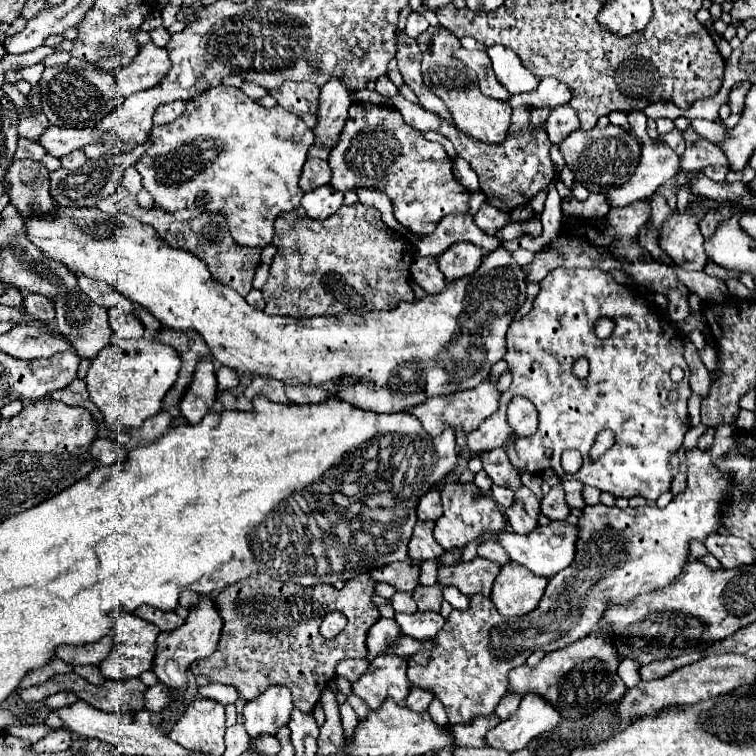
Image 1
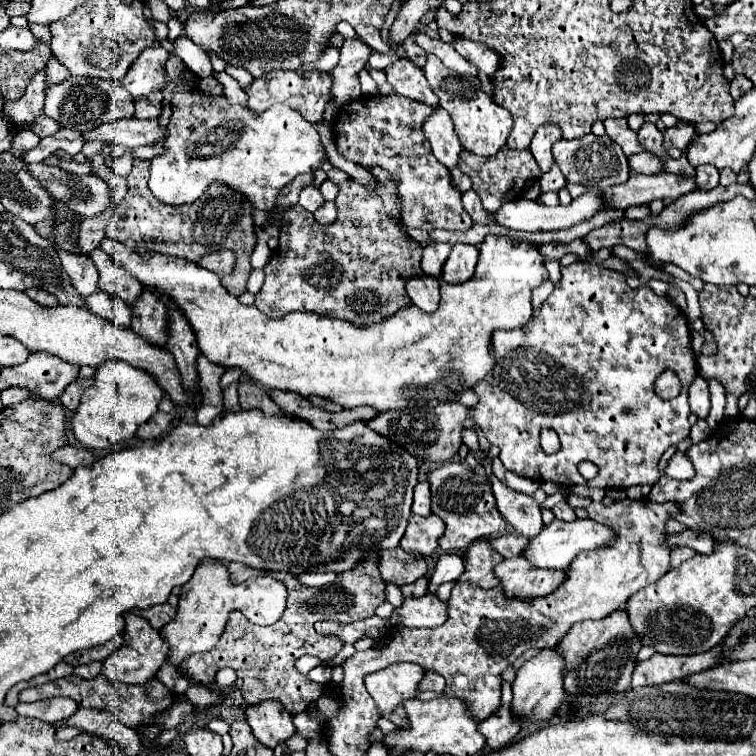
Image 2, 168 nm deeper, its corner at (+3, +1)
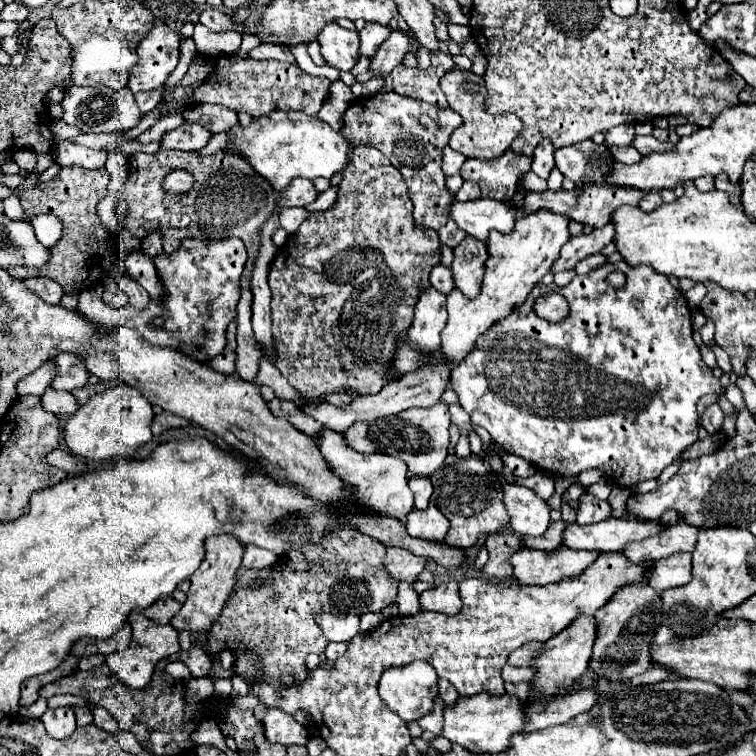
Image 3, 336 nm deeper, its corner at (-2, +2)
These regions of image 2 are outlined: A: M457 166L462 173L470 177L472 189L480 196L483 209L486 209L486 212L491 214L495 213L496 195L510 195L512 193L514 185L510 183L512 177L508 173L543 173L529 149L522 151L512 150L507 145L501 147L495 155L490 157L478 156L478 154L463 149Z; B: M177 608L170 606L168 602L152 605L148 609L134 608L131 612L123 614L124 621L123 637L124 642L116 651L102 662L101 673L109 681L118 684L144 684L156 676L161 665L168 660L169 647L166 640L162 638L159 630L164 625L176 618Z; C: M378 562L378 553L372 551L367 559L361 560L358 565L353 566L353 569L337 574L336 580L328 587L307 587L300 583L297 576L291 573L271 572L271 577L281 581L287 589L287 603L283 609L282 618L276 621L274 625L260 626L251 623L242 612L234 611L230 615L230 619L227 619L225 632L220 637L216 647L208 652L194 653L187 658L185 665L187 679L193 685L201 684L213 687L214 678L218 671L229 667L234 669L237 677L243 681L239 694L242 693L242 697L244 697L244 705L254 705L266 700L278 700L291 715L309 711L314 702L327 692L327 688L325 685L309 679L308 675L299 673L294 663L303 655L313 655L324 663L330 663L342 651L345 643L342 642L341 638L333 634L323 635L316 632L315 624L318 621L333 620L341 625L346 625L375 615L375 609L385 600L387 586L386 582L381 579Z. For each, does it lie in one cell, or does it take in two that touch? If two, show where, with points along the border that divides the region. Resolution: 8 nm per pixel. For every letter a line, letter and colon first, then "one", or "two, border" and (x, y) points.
A: one
B: two, border (131, 611), (145, 618), (158, 630)
C: one

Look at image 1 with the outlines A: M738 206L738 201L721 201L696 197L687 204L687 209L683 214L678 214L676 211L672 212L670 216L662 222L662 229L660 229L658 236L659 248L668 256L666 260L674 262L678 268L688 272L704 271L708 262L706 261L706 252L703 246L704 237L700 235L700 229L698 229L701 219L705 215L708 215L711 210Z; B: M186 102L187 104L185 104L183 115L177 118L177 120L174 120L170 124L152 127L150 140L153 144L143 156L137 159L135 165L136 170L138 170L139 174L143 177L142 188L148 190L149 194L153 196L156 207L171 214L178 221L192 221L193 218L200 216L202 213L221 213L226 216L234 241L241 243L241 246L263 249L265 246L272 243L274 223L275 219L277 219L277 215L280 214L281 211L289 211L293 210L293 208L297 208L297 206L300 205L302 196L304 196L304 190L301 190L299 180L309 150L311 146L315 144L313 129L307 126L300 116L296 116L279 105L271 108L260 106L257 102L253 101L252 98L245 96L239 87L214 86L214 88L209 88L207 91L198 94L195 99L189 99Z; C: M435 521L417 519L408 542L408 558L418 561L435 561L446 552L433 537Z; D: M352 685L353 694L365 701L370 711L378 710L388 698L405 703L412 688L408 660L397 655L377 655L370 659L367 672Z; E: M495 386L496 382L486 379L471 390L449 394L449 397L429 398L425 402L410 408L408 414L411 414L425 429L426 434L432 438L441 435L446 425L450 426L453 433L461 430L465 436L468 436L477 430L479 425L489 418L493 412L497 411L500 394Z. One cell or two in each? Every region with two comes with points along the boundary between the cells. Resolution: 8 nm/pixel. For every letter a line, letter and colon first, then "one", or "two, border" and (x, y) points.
A: one
B: one
C: one
D: one
E: one

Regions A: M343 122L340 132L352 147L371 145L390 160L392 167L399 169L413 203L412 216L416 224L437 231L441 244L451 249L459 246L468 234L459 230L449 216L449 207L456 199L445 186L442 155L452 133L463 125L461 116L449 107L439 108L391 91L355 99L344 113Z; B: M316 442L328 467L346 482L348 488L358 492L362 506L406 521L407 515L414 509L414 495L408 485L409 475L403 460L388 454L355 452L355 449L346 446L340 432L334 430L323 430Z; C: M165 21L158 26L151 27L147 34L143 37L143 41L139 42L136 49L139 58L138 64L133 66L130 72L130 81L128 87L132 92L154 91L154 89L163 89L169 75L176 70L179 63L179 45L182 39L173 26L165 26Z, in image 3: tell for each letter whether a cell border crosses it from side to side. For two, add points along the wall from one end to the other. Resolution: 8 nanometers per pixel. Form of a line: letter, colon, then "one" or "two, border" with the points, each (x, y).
A: one
B: one
C: one

